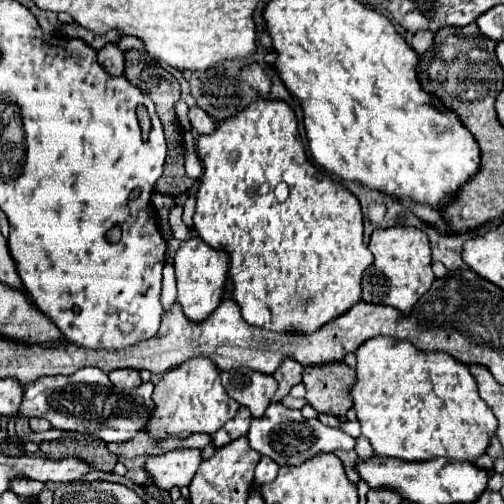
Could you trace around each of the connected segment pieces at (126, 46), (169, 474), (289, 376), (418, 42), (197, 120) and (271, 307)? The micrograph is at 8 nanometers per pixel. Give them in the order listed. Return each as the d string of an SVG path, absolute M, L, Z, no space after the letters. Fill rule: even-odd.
M123 36L123 38L119 38L115 44L121 48L121 52L127 52L127 50L131 50L131 48L139 48L141 52L145 52L143 44L141 44L137 38L133 38L133 36Z
M179 448L157 456L147 456L145 472L151 476L153 484L159 490L183 488L189 486L191 478L195 476L201 464L201 450Z
M285 360L279 370L275 372L275 378L279 382L279 388L273 396L273 402L279 402L283 396L289 394L289 390L301 382L301 372L303 372L303 366L295 360Z
M425 30L425 32L415 32L413 36L411 36L411 48L417 52L417 54L423 54L423 52L427 52L429 48L431 48L431 44L433 44L433 32L429 32L429 30Z
M199 106L189 108L189 122L191 122L191 126L193 126L199 134L209 134L209 132L215 130L213 120L211 120Z
M261 98L251 102L235 118L229 118L223 124L219 124L213 134L199 136L197 154L203 164L203 174L199 180L201 186L195 194L193 224L195 224L195 230L199 232L203 242L207 242L215 250L221 248L223 252L229 254L229 278L233 282L233 300L239 304L241 316L249 324L265 328L265 330L273 330L273 332L283 332L283 334L313 334L323 324L341 316L353 304L357 304L357 300L361 300L361 278L363 278L363 272L373 264L373 256L371 256L367 244L363 242L363 214L361 214L359 200L349 190L337 188L329 178L319 178L317 170L309 164L309 158L305 156L305 148L303 148L299 128L297 128L297 118L285 102L261 100ZM279 182L285 182L289 186L289 198L285 202L279 202L273 194L273 190Z

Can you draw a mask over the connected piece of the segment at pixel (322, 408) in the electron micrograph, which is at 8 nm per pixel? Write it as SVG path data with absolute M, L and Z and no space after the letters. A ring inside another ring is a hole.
M345 362L335 364L323 364L323 366L309 366L303 372L303 384L305 384L305 400L319 412L319 414L331 414L331 416L345 416L347 410L353 406L351 388L353 388L355 372Z

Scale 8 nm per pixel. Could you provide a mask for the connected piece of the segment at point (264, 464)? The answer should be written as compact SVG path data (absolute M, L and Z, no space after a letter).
M263 456L261 462L255 468L255 484L263 486L267 482L273 482L275 476L277 476L277 472L279 472L279 466L273 460L269 460L269 458Z

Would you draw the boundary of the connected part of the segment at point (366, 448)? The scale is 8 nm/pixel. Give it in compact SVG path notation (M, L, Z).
M363 436L357 438L354 450L360 458L369 458L374 453L370 442Z

